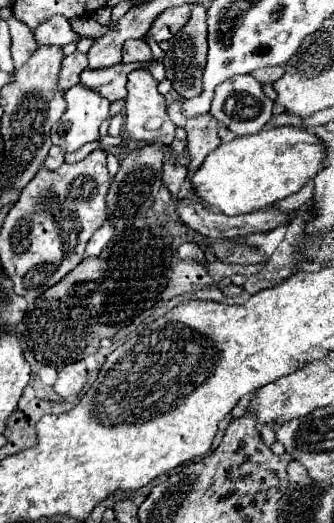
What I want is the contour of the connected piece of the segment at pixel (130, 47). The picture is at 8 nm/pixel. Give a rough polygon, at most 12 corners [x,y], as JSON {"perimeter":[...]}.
{"perimeter":[[144,39],[124,43],[124,63],[150,61],[152,51]]}

